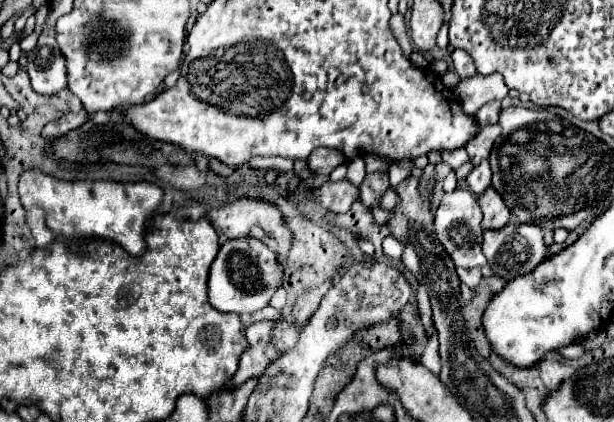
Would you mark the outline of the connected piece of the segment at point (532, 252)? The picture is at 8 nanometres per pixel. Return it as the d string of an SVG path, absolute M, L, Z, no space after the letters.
M507 223L501 229L495 231L483 231L483 255L487 257L491 271L507 281L531 273L531 267L539 265L545 255L547 247L543 243L543 231L535 225L517 225L517 223Z

